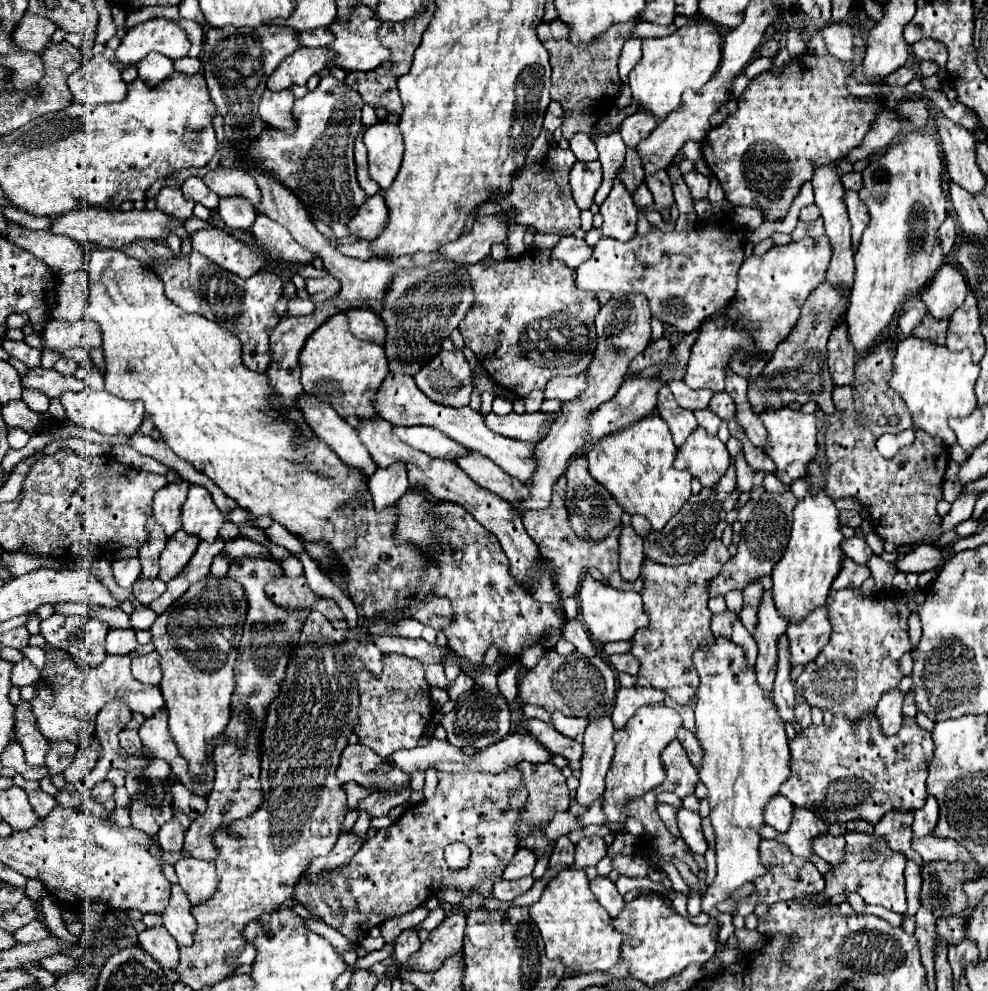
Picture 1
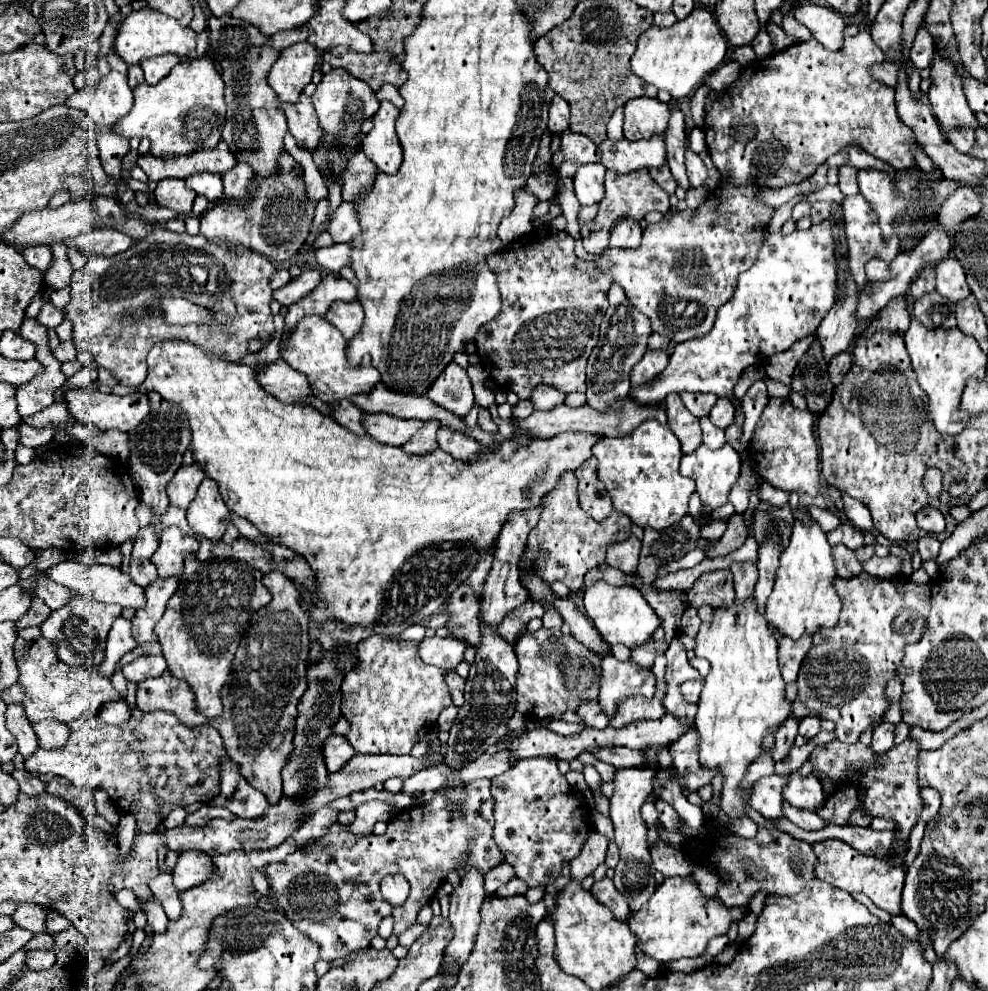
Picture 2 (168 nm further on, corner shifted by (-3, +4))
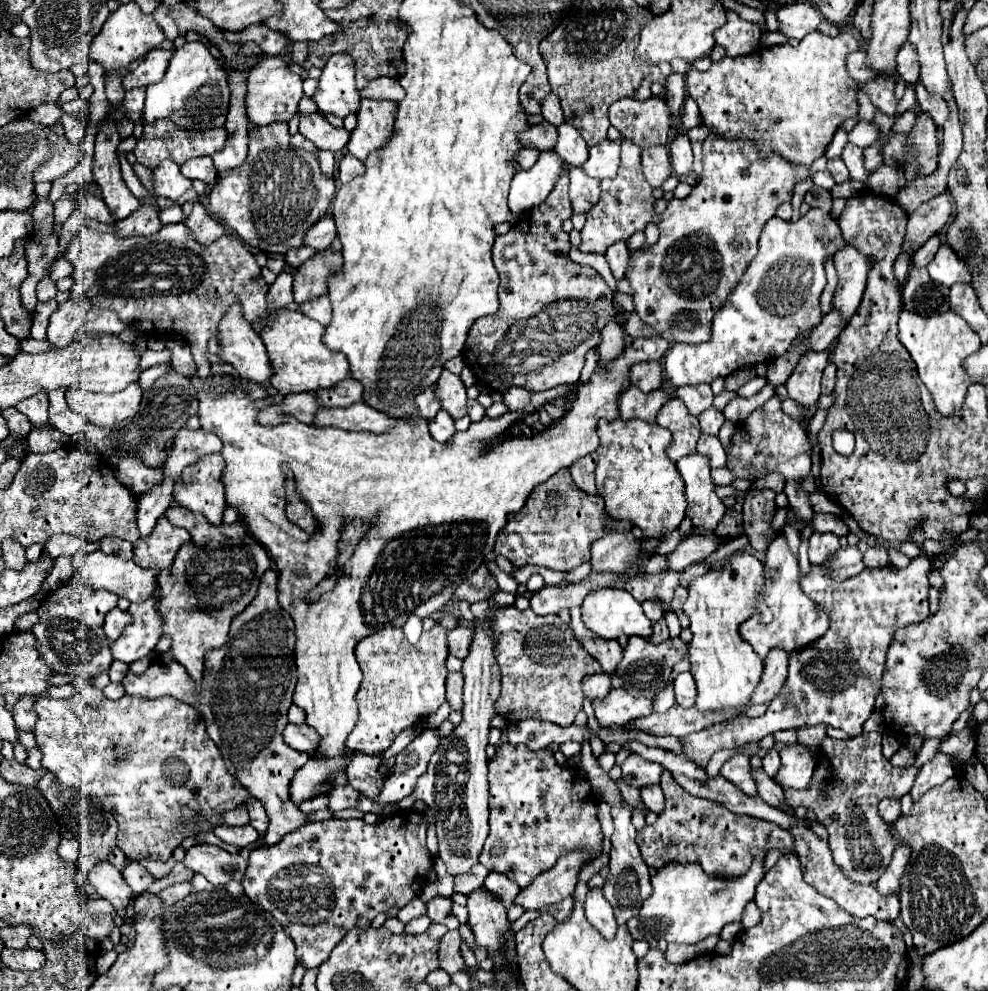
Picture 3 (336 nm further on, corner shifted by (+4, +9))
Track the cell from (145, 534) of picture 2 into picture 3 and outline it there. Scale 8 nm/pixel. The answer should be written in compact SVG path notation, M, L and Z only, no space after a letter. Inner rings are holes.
M162 480L160 486L154 486L150 492L146 492L140 502L138 502L138 512L136 512L136 526L140 532L140 538L146 538L152 534L152 528L156 526L158 518L164 516L170 498L172 498L172 480Z

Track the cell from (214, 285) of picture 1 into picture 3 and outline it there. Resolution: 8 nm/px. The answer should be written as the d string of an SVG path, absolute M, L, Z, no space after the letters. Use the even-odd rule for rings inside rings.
M184 222L162 226L152 236L132 236L132 238L116 238L112 234L94 230L84 226L78 236L74 236L64 252L64 258L72 262L72 298L80 298L82 294L90 298L92 310L96 312L116 312L120 320L144 332L148 338L182 338L192 348L194 362L198 366L198 374L210 374L208 362L208 340L218 336L218 324L230 306L238 304L242 308L242 316L252 324L268 316L266 294L268 286L260 276L260 266L256 264L256 256L236 238L226 234L208 246L200 246L200 242L192 242L192 234Z

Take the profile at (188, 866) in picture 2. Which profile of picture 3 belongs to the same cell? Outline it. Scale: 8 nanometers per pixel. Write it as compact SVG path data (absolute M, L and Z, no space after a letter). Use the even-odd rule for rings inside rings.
M198 844L186 850L184 866L194 874L202 874L214 886L226 886L230 880L240 882L246 872L246 860L240 854L230 854L208 844Z

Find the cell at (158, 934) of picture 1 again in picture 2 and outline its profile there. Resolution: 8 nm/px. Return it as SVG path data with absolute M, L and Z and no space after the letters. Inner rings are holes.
M139 899L139 907L147 915L147 923L153 929L153 933L161 933L167 929L169 919L167 919L163 907L159 907L159 903L155 903L155 899L147 899L147 901Z

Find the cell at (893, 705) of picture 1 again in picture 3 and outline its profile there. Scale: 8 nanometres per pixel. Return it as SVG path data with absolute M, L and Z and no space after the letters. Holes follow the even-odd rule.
M971 706L965 710L953 724L951 733L942 738L927 739L916 753L912 766L896 768L882 756L882 734L880 732L862 732L860 736L848 740L824 738L822 742L822 758L814 770L814 778L808 790L784 790L788 806L806 806L812 810L828 830L828 842L834 854L834 862L842 866L842 870L854 882L876 882L884 872L892 858L894 842L890 836L890 828L878 816L878 802L882 798L900 800L910 792L912 782L926 762L937 753L939 745L952 734L962 731L969 724Z

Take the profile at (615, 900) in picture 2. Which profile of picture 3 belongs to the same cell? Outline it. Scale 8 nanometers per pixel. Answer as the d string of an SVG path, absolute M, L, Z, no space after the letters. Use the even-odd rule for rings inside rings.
M590 888L590 890L588 890L584 908L586 908L586 918L588 918L588 922L590 922L594 928L598 928L606 938L612 938L612 936L616 934L618 924L616 924L616 920L614 920L612 906L610 906L608 900L604 898L602 888Z

